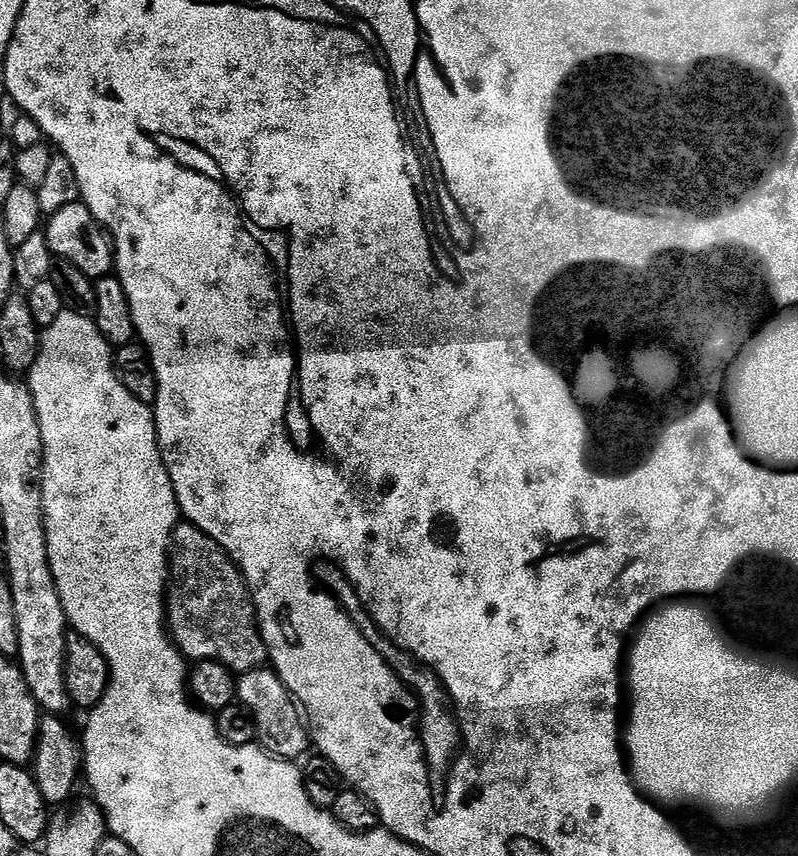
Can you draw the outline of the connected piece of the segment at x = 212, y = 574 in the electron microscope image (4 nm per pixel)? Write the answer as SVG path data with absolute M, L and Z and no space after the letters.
M181 522L176 525L174 534L172 535L172 545L168 549L168 579L170 581L166 589L166 627L176 645L180 649L180 655L189 661L213 660L222 666L226 666L234 674L241 672L249 672L255 668L261 667L265 663L266 653L264 650L264 640L260 637L260 630L256 627L256 611L252 609L252 594L248 591L248 583L244 580L243 574L240 573L231 556L222 550L222 546L218 546L218 542L214 542L214 538L210 538L206 534L202 534L202 530L198 530L194 525Z

